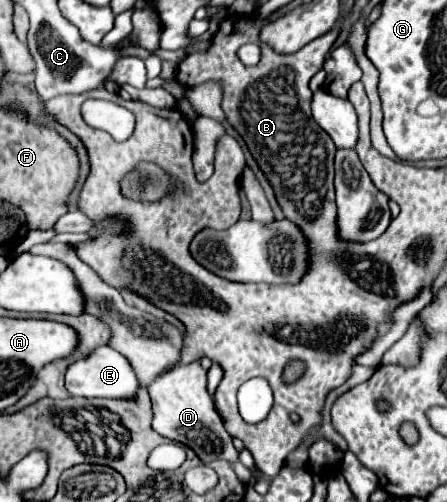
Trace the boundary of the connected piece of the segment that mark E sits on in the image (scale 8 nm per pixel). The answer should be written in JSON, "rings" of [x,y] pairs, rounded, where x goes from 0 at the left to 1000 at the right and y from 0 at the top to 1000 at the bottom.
{"rings":[[[215,691],[192,711],[170,715],[161,727],[152,727],[148,747],[148,775],[157,787],[170,791],[237,791],[237,795],[295,795],[309,779],[309,755],[300,747],[300,735],[282,719],[277,707],[246,691]]]}

